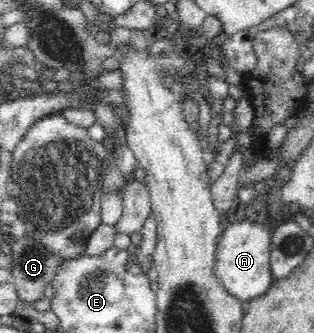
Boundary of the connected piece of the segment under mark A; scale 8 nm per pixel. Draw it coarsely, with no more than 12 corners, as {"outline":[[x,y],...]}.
{"outline":[[225,223],[216,277],[240,301],[276,280],[264,224]]}

